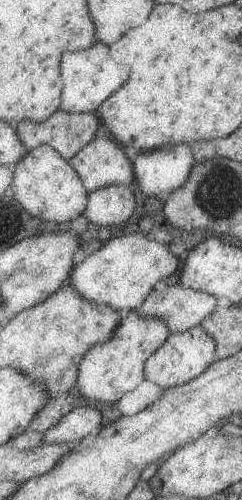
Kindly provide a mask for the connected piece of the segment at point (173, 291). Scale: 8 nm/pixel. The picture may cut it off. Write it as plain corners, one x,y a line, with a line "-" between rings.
175,283
164,288
162,292
152,290
146,300
138,306
136,314
142,318
158,318
160,322
164,322
169,334
180,334
193,326
198,326
203,318
212,314
217,307
216,299
211,294
182,288
182,286
178,286
178,283

